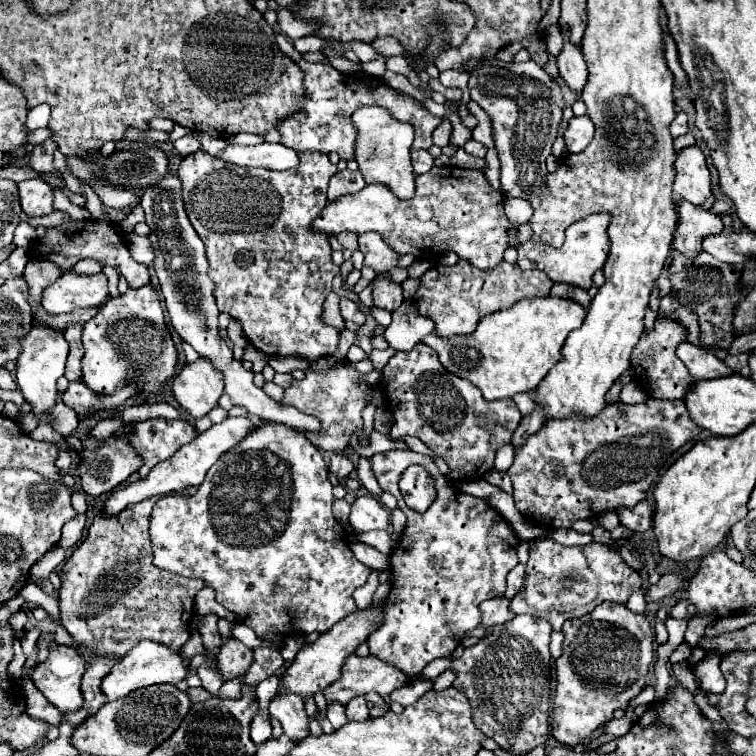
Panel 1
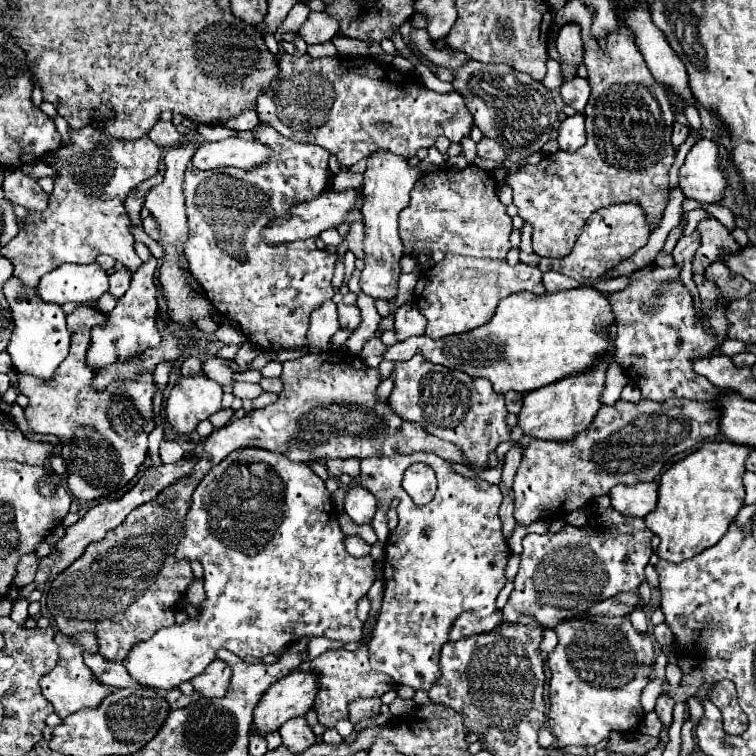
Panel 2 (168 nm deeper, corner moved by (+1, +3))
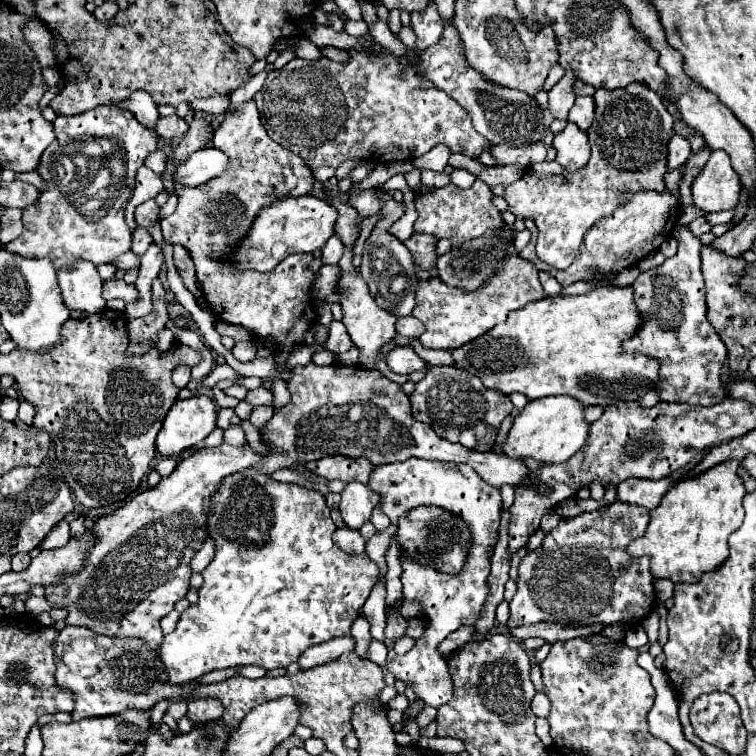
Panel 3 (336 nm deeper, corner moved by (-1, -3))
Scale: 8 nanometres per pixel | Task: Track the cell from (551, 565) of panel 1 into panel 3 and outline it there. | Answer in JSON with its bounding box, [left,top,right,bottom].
[509,501,655,629]

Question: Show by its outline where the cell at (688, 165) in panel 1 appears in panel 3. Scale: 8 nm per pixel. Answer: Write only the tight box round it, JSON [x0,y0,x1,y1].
[693,151,741,213]

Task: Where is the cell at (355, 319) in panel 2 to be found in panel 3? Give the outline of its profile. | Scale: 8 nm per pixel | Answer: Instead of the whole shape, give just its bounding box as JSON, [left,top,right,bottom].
[325,321,353,355]

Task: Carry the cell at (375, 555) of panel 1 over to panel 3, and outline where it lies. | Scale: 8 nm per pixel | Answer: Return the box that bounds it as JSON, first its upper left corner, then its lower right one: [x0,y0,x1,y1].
[333,527,365,553]

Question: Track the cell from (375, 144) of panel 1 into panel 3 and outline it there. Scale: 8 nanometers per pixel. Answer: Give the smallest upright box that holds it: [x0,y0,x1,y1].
[359,193,417,315]

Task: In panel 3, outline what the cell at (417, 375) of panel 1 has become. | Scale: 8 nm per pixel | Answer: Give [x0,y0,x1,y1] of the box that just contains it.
[409,367,513,451]

